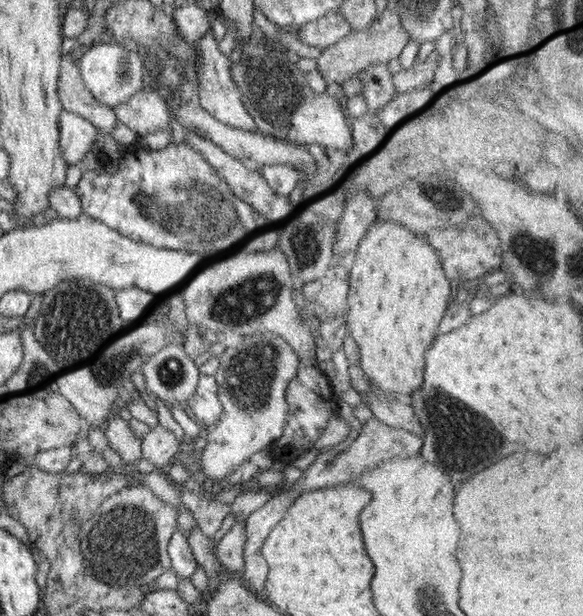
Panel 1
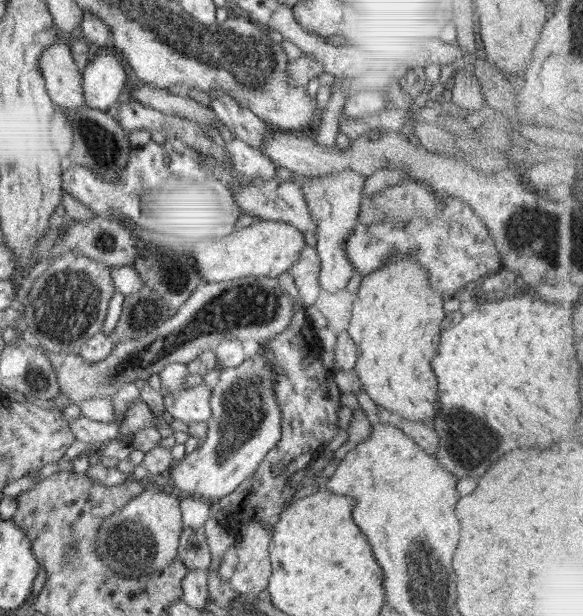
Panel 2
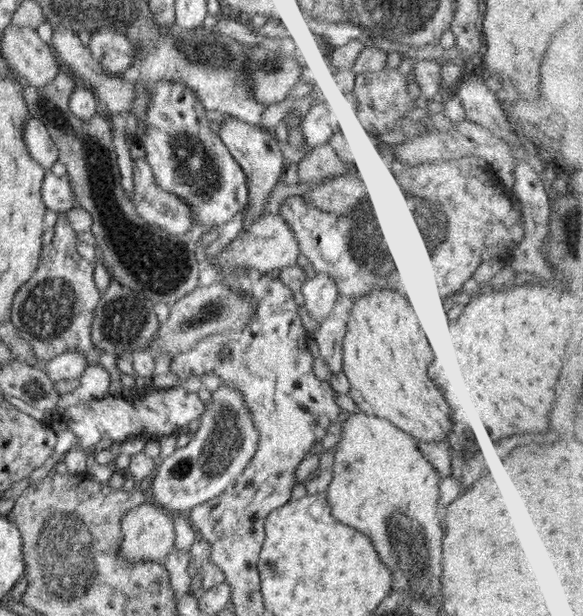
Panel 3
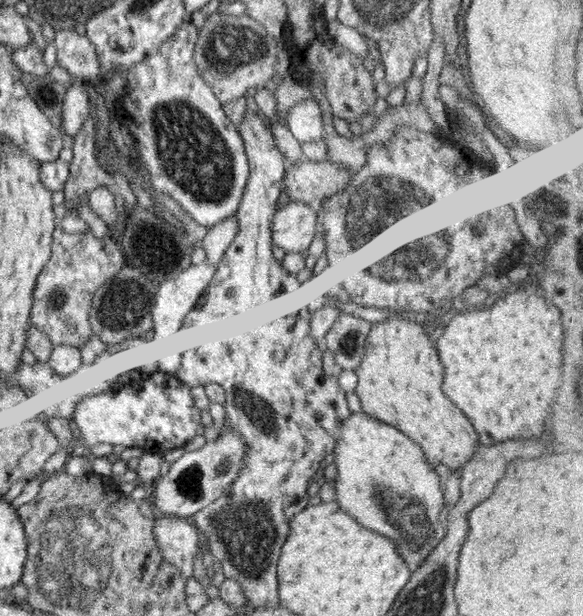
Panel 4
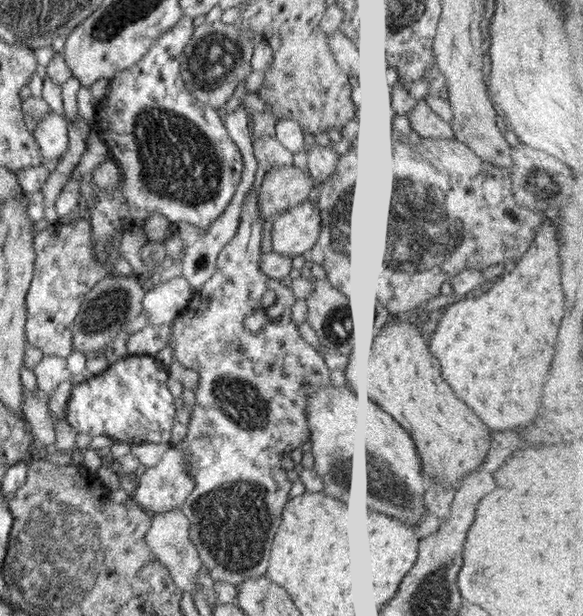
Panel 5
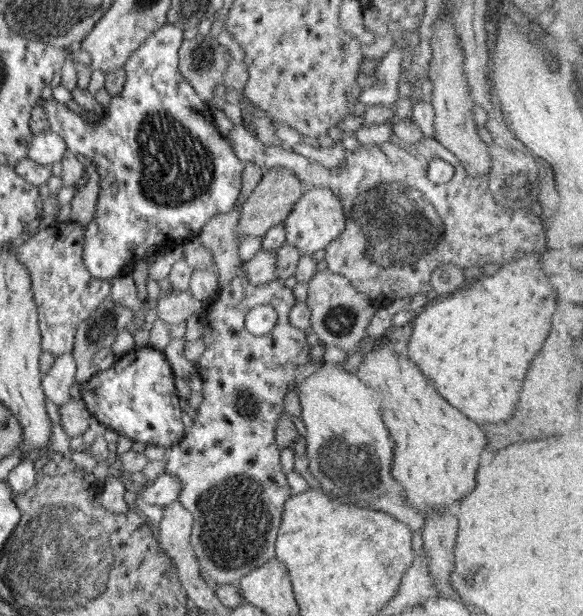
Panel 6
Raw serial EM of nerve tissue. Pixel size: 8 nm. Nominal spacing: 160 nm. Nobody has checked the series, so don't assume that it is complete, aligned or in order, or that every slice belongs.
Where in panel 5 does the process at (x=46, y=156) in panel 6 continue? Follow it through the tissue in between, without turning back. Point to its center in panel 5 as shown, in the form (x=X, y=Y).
(x=51, y=135)

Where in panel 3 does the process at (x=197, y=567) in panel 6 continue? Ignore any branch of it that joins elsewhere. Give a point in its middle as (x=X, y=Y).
(x=148, y=532)

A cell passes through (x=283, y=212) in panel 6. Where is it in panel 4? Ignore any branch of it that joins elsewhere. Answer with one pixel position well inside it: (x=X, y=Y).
(x=314, y=182)

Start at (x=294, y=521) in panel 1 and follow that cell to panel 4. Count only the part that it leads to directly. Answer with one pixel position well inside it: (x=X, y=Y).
(x=341, y=578)

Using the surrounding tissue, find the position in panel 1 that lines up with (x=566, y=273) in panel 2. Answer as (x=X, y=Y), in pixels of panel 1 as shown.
(x=563, y=268)

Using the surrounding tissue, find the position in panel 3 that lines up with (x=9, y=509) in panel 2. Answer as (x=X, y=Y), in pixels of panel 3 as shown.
(x=1, y=513)

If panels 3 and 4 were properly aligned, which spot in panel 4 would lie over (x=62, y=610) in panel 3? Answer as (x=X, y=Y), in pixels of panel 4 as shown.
(x=73, y=612)

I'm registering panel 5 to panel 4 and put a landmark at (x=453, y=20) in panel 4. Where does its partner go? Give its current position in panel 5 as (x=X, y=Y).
(x=469, y=29)

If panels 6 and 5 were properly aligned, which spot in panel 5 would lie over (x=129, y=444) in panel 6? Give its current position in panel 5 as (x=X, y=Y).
(x=117, y=445)

